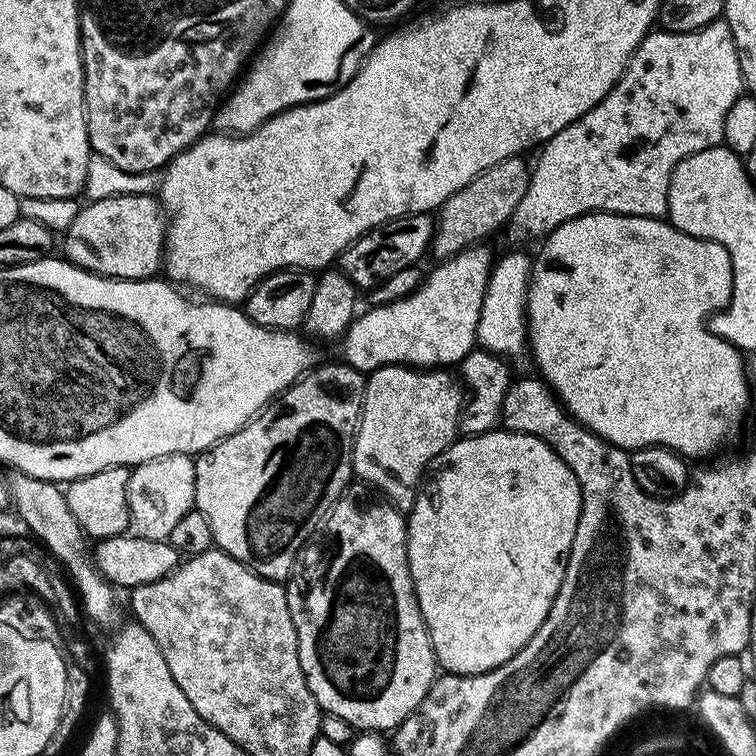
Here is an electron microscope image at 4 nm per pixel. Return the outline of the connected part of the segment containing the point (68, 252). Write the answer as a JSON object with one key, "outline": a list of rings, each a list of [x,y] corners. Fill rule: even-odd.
{"outline":[[[126,193],[93,200],[85,205],[84,209],[81,207],[77,211],[69,228],[62,232],[63,259],[69,260],[71,264],[87,272],[93,272],[99,276],[115,276],[117,280],[146,280],[155,277],[161,271],[166,255],[166,217],[155,195]]]}

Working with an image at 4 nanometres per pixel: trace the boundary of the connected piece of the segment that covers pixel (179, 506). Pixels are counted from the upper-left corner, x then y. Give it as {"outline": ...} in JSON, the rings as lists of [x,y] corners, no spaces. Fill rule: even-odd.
{"outline":[[[175,452],[166,454],[162,458],[148,460],[144,464],[137,464],[128,473],[128,518],[130,528],[135,535],[151,540],[167,540],[170,530],[180,519],[182,514],[193,511],[196,503],[196,462],[189,453]]]}

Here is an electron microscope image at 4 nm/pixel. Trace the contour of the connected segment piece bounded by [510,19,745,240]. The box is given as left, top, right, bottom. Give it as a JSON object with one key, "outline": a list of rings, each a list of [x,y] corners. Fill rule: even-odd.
{"outline":[[[723,19],[716,20],[710,26],[693,32],[665,32],[663,30],[649,32],[644,37],[644,41],[634,50],[626,70],[618,78],[618,82],[612,87],[610,94],[606,94],[606,98],[602,98],[602,102],[598,102],[598,106],[594,106],[589,112],[582,114],[582,118],[578,118],[574,122],[570,122],[570,126],[558,130],[558,134],[554,134],[554,138],[547,140],[539,149],[540,157],[537,158],[536,164],[534,160],[526,198],[522,198],[522,202],[518,202],[518,210],[514,210],[510,221],[513,238],[524,240],[527,236],[537,236],[537,238],[549,236],[562,222],[570,222],[574,218],[586,215],[587,212],[613,212],[642,218],[667,217],[668,191],[673,170],[678,166],[678,162],[682,162],[682,158],[723,145],[726,113],[744,91],[742,70],[738,66],[738,50],[734,46],[734,38]]]}

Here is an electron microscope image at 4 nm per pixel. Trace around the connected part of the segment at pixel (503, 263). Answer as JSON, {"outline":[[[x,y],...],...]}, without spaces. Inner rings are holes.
{"outline":[[[508,252],[497,259],[488,273],[486,298],[476,331],[476,343],[496,356],[507,358],[513,365],[529,363],[528,283],[532,277],[533,257],[524,252]]]}

